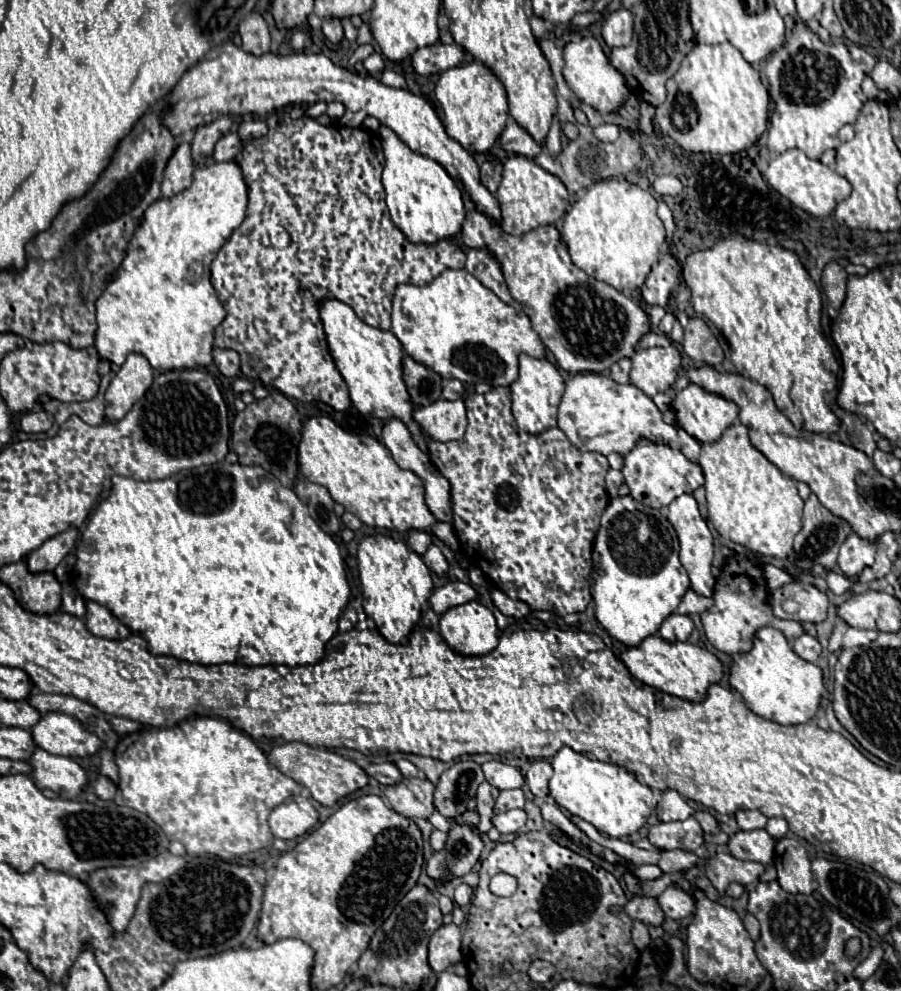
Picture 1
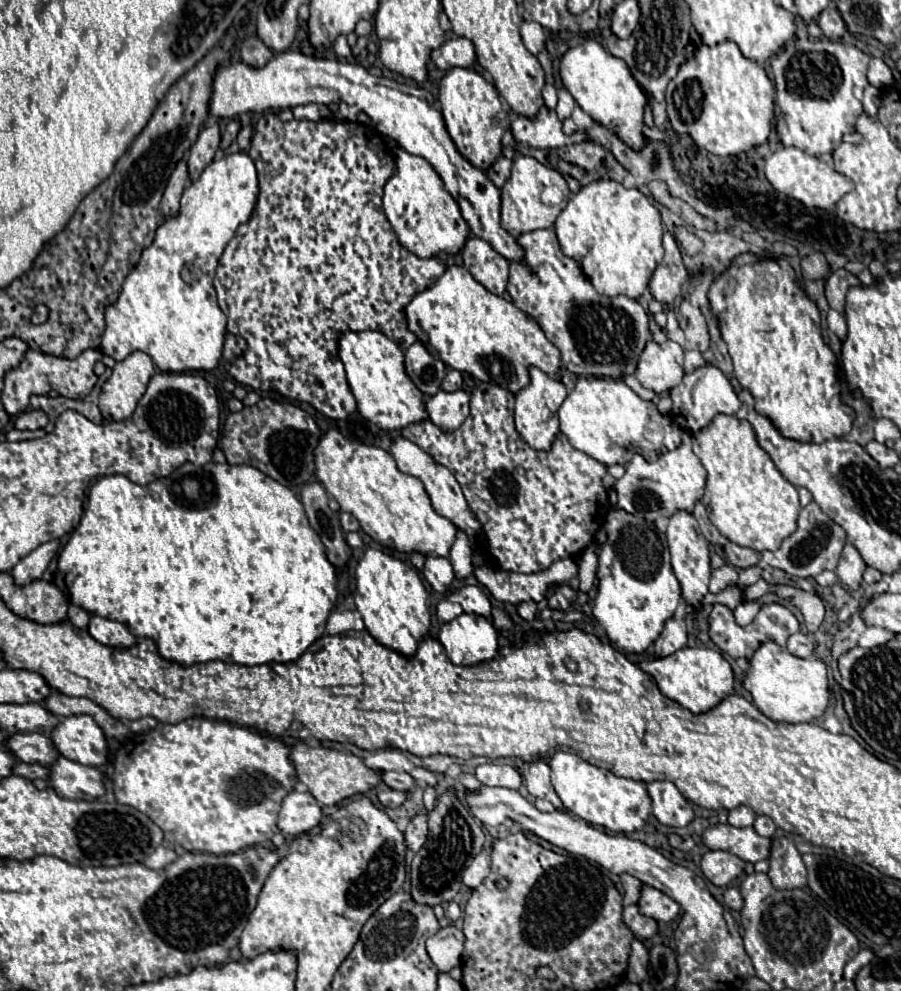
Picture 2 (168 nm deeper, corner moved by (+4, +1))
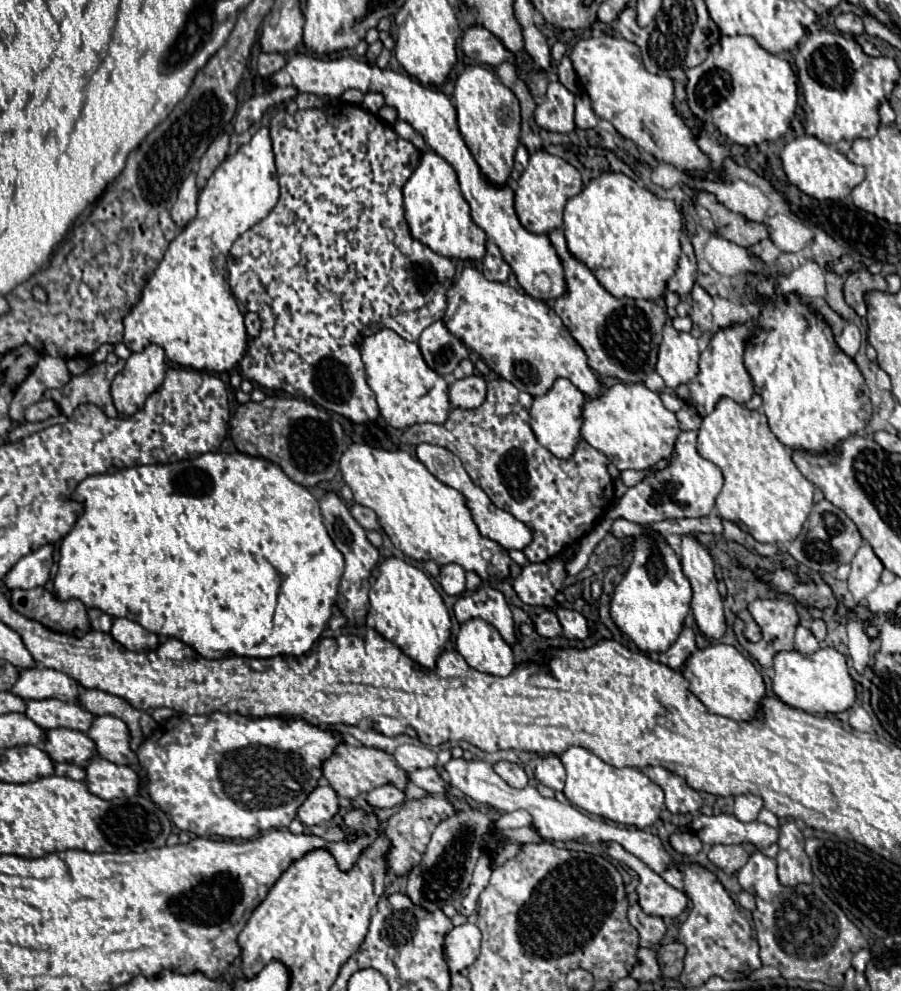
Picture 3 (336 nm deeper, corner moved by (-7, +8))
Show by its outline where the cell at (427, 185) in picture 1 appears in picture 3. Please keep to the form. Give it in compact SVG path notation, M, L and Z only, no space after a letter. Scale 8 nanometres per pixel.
M434 150L422 152L418 168L404 186L404 210L410 232L416 240L436 254L460 260L482 260L486 254L486 232L470 218L470 206L464 200L454 168Z

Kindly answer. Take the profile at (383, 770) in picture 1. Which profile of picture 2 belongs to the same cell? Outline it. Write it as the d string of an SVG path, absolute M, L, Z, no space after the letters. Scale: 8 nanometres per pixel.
M383 771L381 781L395 791L411 791L413 783L415 783L413 777L405 771Z

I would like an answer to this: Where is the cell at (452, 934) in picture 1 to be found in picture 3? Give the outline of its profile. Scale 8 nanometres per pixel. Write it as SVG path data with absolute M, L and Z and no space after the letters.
M470 922L456 926L452 932L446 934L444 954L452 972L460 972L468 968L478 958L480 938L482 938L480 930Z

